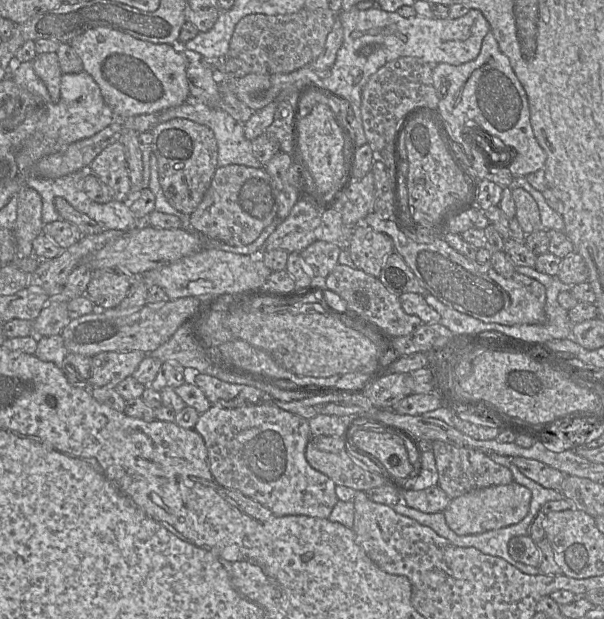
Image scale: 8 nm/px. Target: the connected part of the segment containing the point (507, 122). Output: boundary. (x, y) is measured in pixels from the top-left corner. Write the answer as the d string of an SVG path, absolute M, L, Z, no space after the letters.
M491 31L485 35L481 51L474 60L460 65L448 63L432 65L433 85L439 99L436 111L450 137L464 148L471 161L473 161L473 154L471 147L467 144L469 128L466 128L466 121L474 121L482 137L487 140L490 149L507 151L505 166L509 168L513 178L526 177L526 175L544 168L547 155L533 132L526 91L516 76L509 58L500 50Z

